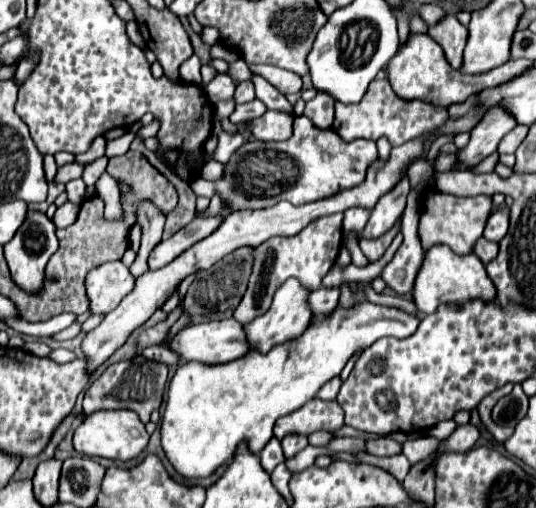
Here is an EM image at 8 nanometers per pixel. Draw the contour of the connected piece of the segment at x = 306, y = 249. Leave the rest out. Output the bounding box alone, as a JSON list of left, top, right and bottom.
[235,214,343,324]

